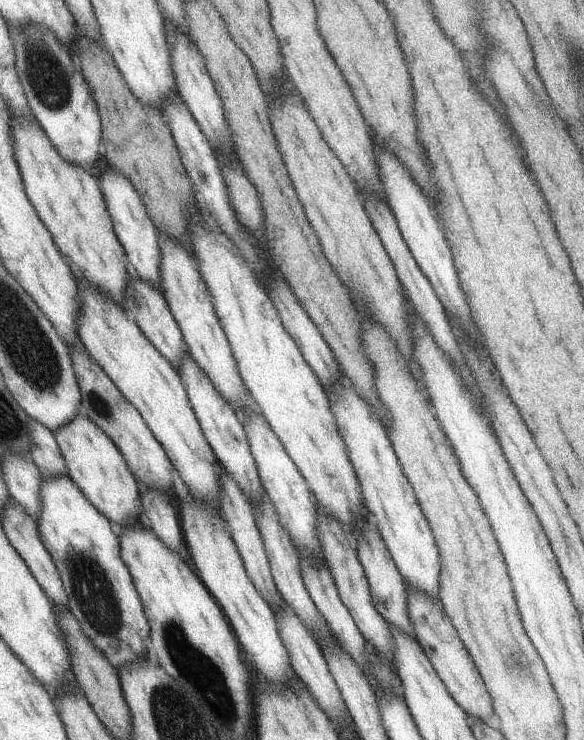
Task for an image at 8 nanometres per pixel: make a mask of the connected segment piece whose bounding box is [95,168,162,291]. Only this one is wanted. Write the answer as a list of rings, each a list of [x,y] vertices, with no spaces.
[[[114,169],[104,172],[95,171],[103,192],[104,202],[110,215],[114,232],[126,252],[128,262],[134,266],[136,274],[146,282],[152,283],[161,291],[161,252],[158,244],[158,230],[147,213],[142,197],[135,190],[134,185],[124,175],[119,175]]]

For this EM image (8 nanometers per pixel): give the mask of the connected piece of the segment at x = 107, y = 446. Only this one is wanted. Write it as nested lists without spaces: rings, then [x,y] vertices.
[[[83,414],[76,415],[53,433],[66,463],[67,475],[82,494],[107,516],[116,528],[138,523],[138,511],[141,511],[138,480],[130,472],[122,453],[110,437]]]

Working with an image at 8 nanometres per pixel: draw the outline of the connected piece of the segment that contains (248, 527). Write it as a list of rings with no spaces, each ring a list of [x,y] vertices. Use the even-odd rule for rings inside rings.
[[[223,468],[219,480],[221,481],[219,508],[221,509],[221,514],[225,520],[227,529],[229,530],[230,536],[234,539],[236,548],[242,557],[248,578],[254,583],[258,592],[269,602],[269,606],[272,607],[275,612],[284,600],[282,600],[281,594],[275,585],[263,540],[256,526],[256,519],[250,498],[243,493],[240,485],[235,480],[232,480],[230,474]]]

